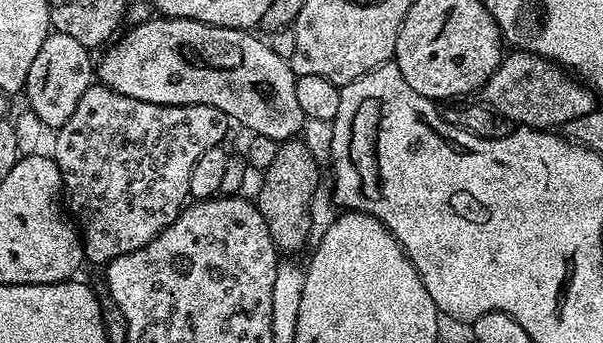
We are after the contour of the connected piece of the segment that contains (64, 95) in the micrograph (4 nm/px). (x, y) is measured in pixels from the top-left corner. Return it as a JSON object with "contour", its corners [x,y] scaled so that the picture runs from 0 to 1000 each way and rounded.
{"contour":[[[83,93],[75,125],[68,125],[68,149],[55,169],[48,192],[48,219],[41,251],[41,286],[51,303],[51,329],[85,382],[95,382],[121,335],[128,300],[134,300],[134,277],[154,245],[154,155],[143,143],[121,102]]]}

